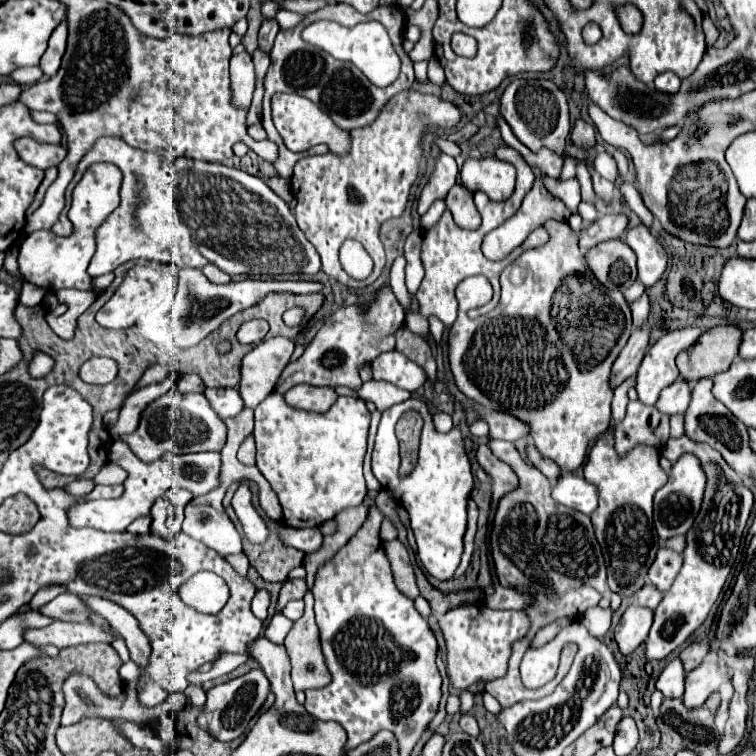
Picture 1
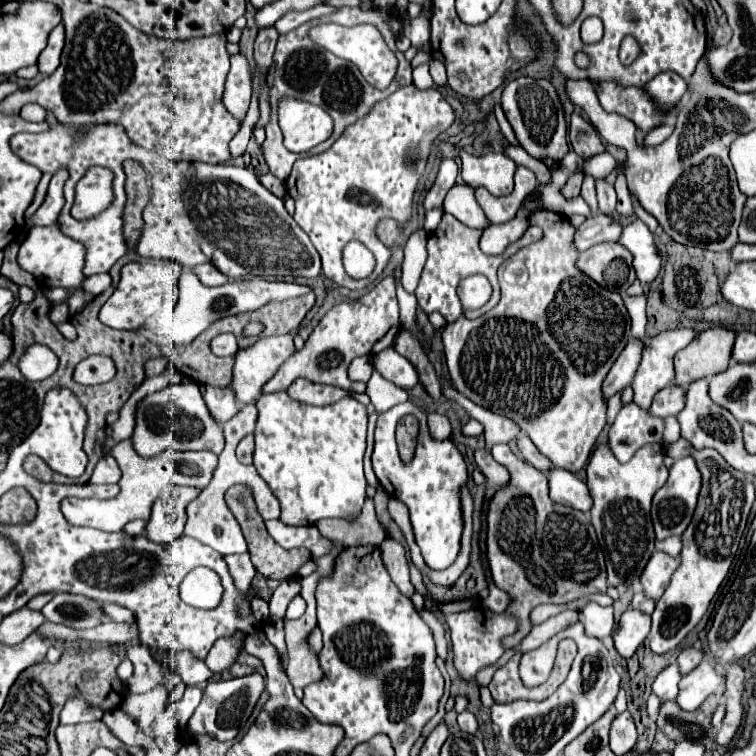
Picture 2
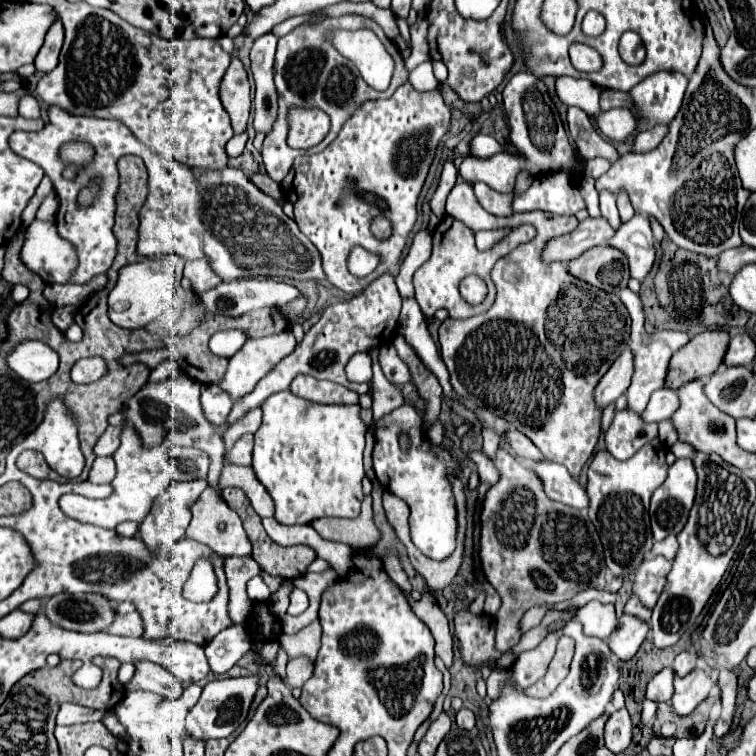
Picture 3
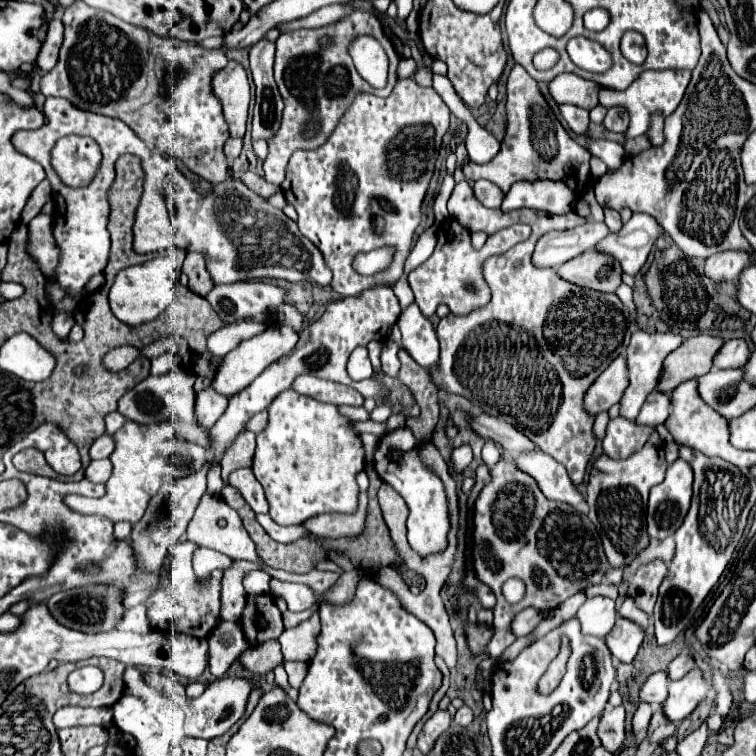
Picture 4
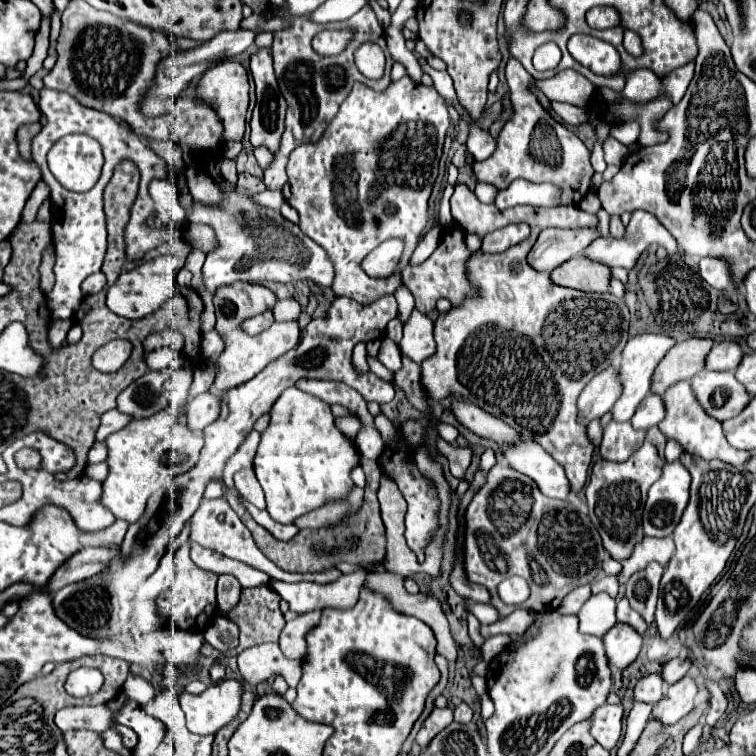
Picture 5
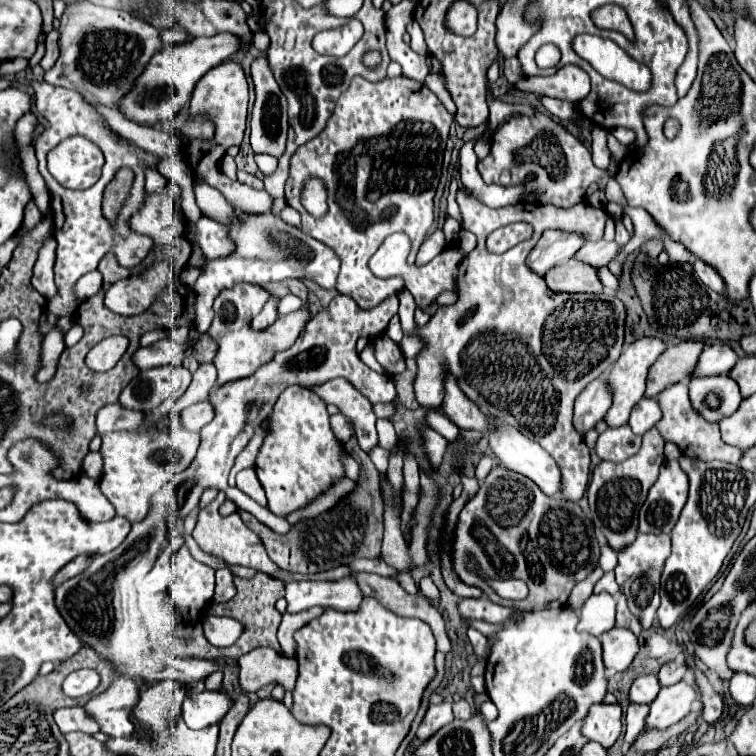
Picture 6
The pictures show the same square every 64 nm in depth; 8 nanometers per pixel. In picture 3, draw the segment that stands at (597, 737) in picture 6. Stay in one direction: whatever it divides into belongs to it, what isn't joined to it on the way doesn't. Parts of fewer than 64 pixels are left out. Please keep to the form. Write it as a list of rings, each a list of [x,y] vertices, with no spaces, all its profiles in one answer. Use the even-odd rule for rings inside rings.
[[[626,708],[612,712],[604,728],[606,748],[612,750],[614,754],[622,754],[632,744],[632,730],[634,726],[632,726],[632,720]]]

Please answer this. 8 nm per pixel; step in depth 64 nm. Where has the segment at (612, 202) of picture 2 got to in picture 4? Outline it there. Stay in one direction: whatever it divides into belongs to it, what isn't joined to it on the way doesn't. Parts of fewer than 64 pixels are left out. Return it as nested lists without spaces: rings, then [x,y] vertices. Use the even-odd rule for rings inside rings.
[[[604,206],[604,216],[606,216],[606,226],[610,228],[610,232],[618,232],[620,228],[622,228],[622,222],[620,222],[620,214],[614,210],[614,208],[610,208],[610,206]]]

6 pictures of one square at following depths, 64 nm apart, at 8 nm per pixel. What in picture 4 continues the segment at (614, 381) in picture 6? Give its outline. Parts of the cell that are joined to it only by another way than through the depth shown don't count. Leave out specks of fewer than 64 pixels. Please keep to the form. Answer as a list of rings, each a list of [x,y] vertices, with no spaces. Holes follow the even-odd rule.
[[[636,328],[632,332],[632,338],[630,338],[630,344],[628,344],[628,350],[626,350],[626,360],[628,360],[628,372],[630,372],[630,386],[626,388],[622,400],[620,400],[620,414],[634,420],[646,400],[646,396],[650,392],[654,392],[658,388],[658,382],[660,382],[660,372],[662,372],[662,366],[664,366],[664,360],[666,356],[676,350],[680,344],[684,342],[684,338],[676,332],[656,332],[656,334],[648,334],[648,332],[642,332],[640,328]]]

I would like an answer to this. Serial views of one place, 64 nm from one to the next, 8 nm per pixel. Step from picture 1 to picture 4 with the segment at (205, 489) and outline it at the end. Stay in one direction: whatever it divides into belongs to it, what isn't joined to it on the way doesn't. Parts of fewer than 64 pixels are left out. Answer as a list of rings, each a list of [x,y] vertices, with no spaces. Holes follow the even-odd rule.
[[[126,422],[120,428],[120,432],[114,434],[114,442],[116,442],[116,450],[110,456],[114,470],[112,470],[110,480],[106,482],[106,494],[102,498],[84,498],[84,496],[76,496],[76,494],[68,494],[64,498],[64,504],[72,512],[108,518],[114,524],[120,520],[136,524],[144,516],[150,498],[156,496],[156,492],[166,482],[170,482],[172,478],[184,478],[188,474],[194,474],[194,472],[202,470],[206,464],[204,448],[194,446],[194,444],[190,446],[190,444],[178,442],[174,438],[172,440],[156,440],[152,428],[144,428],[136,422]]]

